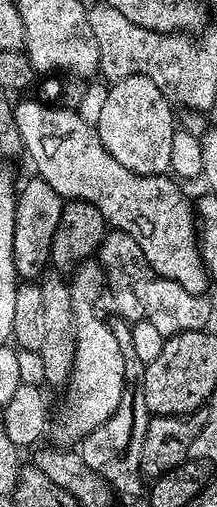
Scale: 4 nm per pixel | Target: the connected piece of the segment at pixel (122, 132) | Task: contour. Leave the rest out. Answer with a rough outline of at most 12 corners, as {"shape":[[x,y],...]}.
{"shape":[[140,74],[99,106],[101,144],[135,174],[166,175],[171,99]]}

